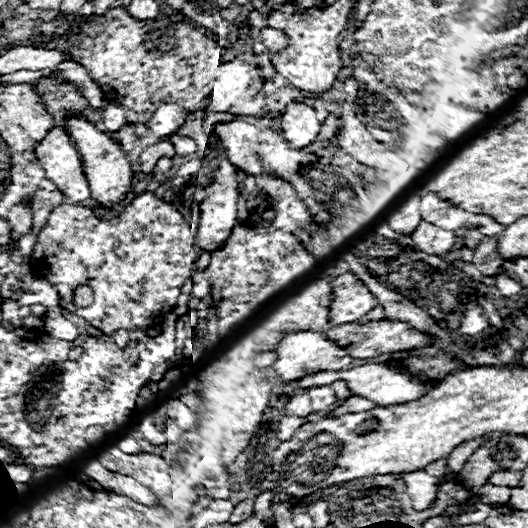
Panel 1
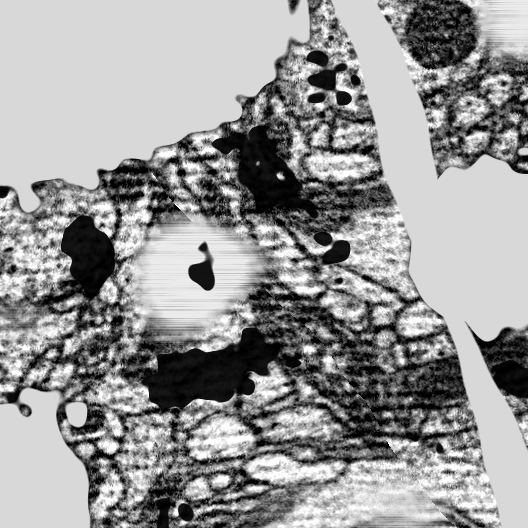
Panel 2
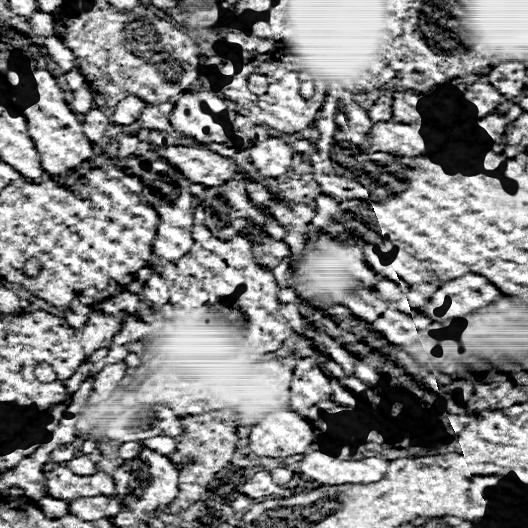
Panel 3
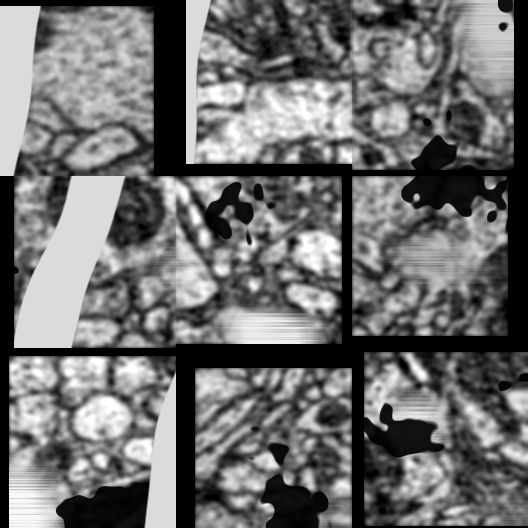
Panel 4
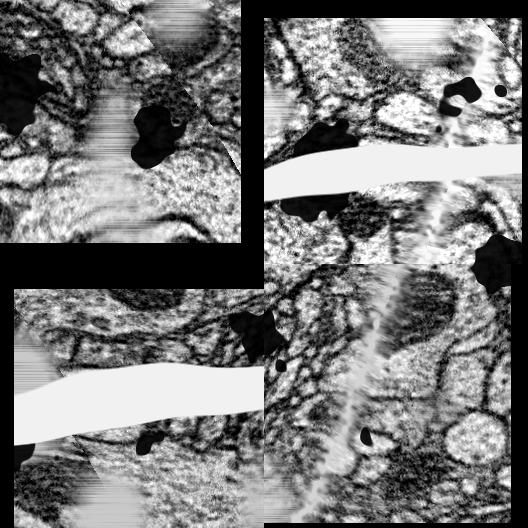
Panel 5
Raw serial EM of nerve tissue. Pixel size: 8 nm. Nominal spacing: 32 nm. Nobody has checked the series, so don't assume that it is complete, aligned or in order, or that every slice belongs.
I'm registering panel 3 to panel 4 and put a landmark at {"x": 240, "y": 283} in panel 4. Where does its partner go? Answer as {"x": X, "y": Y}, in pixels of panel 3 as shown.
{"x": 113, "y": 144}

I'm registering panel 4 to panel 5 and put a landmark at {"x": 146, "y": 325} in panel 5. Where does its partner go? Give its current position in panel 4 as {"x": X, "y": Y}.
{"x": 129, "y": 262}

